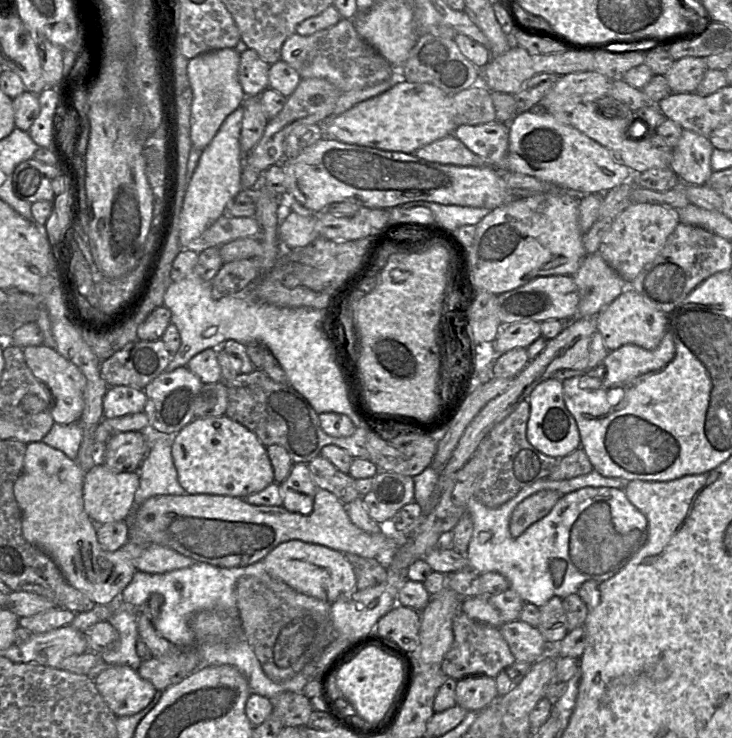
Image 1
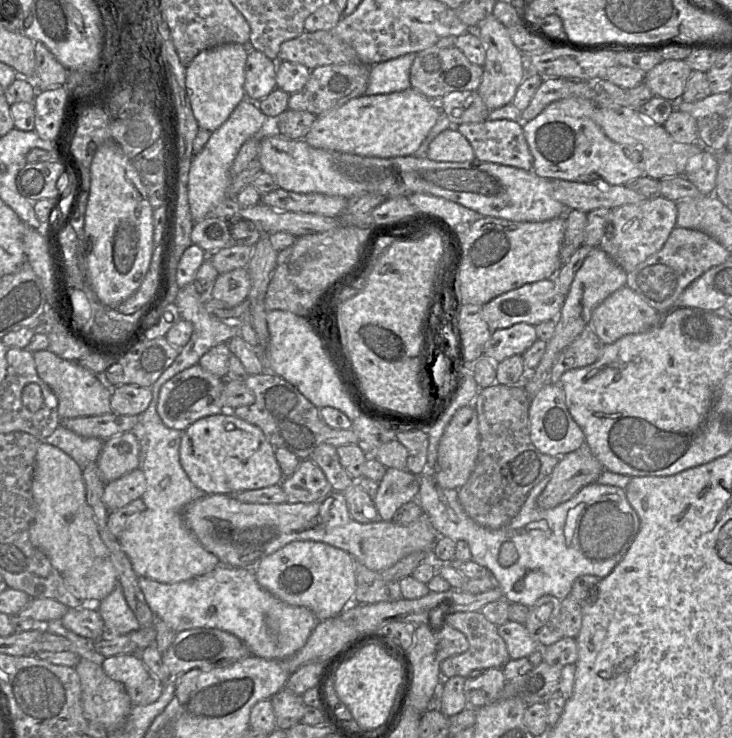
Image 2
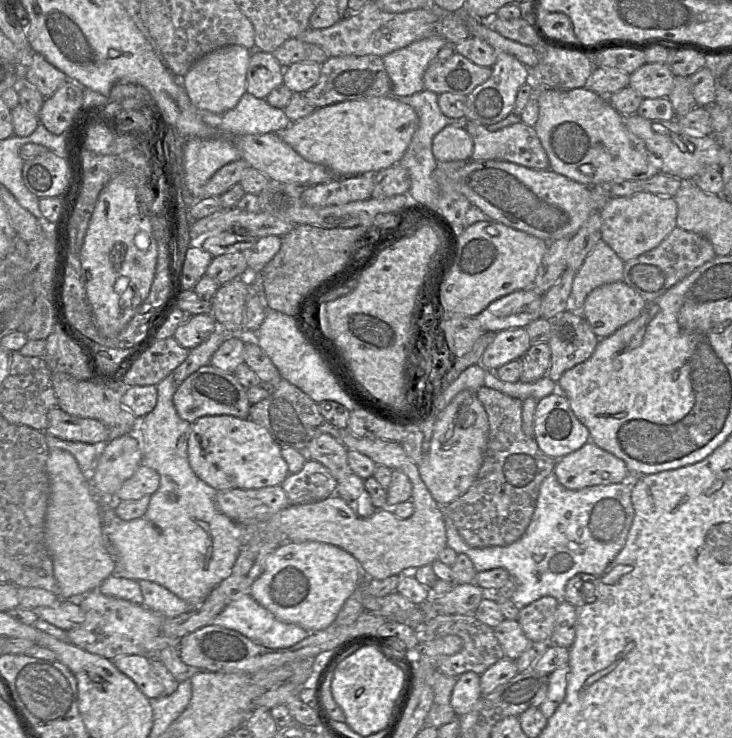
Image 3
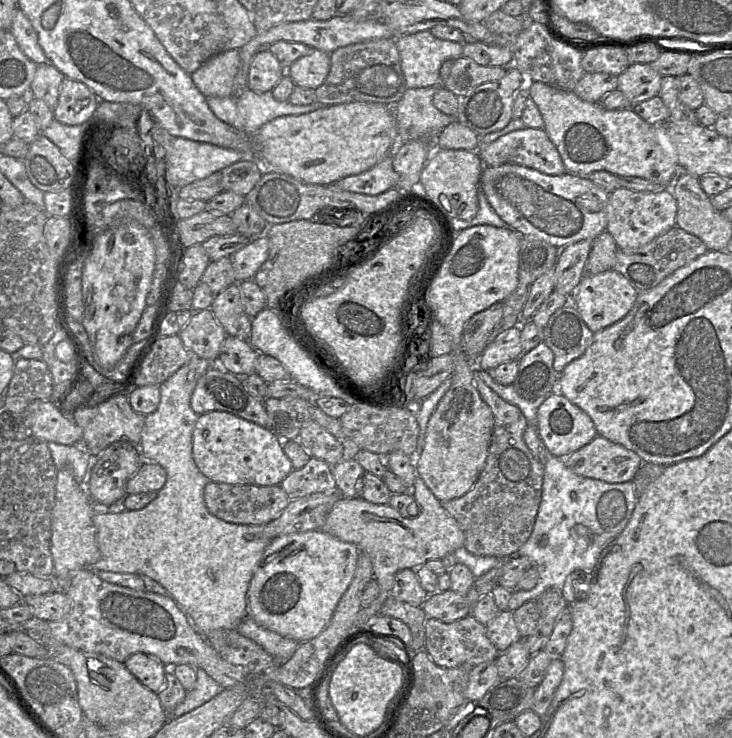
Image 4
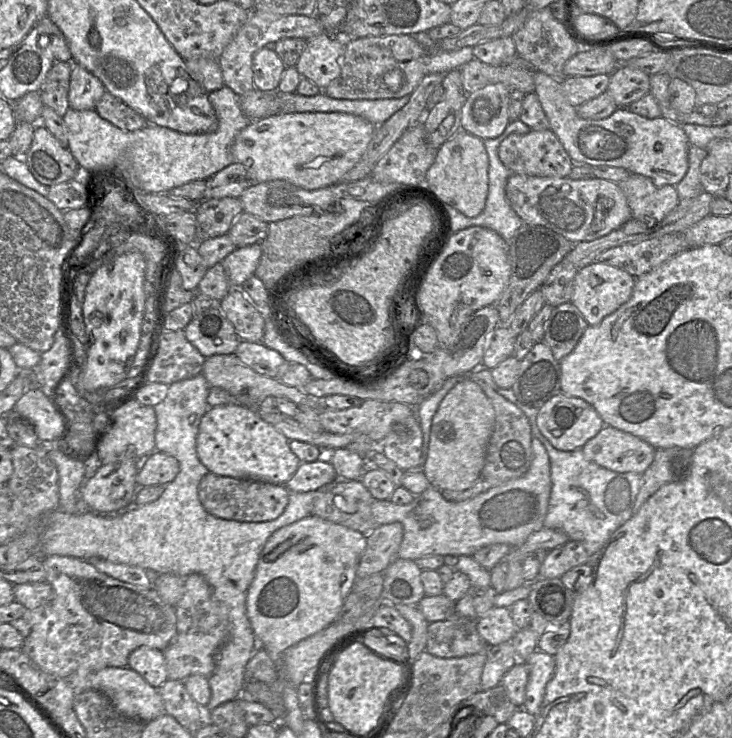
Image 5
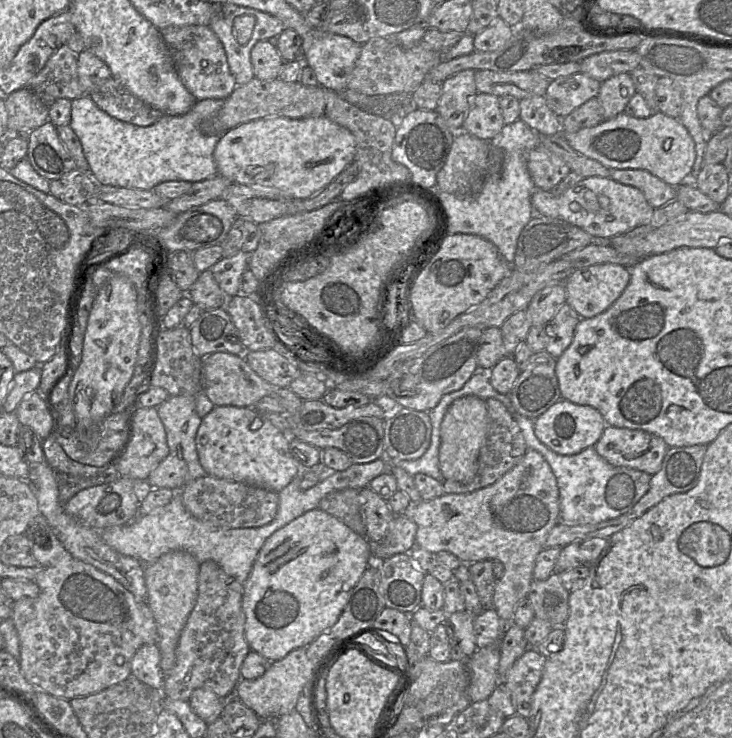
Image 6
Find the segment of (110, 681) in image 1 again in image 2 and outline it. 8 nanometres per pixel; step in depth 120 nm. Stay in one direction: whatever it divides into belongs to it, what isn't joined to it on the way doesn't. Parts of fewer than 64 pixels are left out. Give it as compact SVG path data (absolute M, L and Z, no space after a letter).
M138 654L109 656L101 664L105 674L122 683L132 705L148 705L158 699L163 683L149 673Z

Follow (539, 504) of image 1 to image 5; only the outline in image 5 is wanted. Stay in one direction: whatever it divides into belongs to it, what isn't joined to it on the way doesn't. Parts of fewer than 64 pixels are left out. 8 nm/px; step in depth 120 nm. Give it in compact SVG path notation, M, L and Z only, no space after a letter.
M604 426L581 448L596 465L616 473L642 475L654 460L656 450L627 432Z

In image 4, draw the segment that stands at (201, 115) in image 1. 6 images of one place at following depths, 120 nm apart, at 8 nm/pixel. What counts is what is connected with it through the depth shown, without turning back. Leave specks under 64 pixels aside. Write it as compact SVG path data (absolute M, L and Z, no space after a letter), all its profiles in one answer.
M231 49L212 56L190 75L206 98L227 97L236 94L236 76L240 65L239 50Z

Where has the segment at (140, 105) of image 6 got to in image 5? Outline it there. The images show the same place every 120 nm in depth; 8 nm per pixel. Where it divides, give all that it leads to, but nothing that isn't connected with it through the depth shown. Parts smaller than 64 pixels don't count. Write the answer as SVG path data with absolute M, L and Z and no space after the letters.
M106 91L95 107L100 117L123 131L135 131L145 127L147 120L136 110Z

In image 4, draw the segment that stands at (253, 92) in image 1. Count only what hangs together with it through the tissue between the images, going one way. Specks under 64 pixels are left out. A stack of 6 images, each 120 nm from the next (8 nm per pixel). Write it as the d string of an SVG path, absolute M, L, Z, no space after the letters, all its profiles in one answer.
M263 49L251 61L247 88L256 92L271 92L286 69L269 49Z

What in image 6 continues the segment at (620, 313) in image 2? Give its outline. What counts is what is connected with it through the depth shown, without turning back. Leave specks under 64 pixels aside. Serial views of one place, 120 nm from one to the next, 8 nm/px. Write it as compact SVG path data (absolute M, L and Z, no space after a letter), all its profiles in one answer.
M613 263L575 269L564 283L566 303L580 318L595 317L620 297L630 277L630 268Z

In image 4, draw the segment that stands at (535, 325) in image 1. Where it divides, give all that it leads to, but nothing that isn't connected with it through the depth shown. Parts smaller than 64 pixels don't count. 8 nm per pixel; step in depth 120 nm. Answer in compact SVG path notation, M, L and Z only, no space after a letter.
M517 325L499 334L485 347L477 361L477 367L493 370L502 363L518 360L523 354L520 333L521 327Z

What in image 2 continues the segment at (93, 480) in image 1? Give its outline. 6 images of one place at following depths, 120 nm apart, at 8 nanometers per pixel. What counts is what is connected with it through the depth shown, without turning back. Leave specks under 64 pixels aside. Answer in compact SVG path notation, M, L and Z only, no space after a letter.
M141 468L105 483L103 503L109 511L120 509L142 497L146 491L146 478Z

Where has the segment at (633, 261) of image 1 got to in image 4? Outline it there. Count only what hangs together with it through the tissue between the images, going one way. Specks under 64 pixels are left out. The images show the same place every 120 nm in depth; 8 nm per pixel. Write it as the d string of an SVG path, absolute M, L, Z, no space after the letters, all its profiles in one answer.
M619 187L610 193L608 203L608 223L606 230L614 238L620 250L633 250L650 243L676 225L677 201L669 188L658 191L634 191Z

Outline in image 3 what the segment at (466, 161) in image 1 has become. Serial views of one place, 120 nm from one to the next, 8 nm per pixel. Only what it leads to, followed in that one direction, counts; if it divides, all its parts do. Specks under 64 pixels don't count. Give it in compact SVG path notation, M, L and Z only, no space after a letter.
M448 125L434 136L432 152L438 163L469 161L473 140L463 125Z

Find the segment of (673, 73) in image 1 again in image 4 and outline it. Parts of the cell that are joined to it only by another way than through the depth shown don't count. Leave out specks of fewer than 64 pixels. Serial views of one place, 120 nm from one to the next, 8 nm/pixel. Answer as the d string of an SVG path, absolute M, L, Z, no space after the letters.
M630 64L618 75L618 87L632 106L659 96L662 75L649 64Z

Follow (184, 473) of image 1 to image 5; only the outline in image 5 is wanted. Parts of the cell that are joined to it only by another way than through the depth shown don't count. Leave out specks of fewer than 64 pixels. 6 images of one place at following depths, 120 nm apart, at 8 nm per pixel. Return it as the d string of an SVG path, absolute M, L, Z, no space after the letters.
M242 404L209 407L198 426L196 453L199 461L211 474L272 485L285 485L300 465L299 459L289 448L289 440L273 426L261 419L255 409Z

